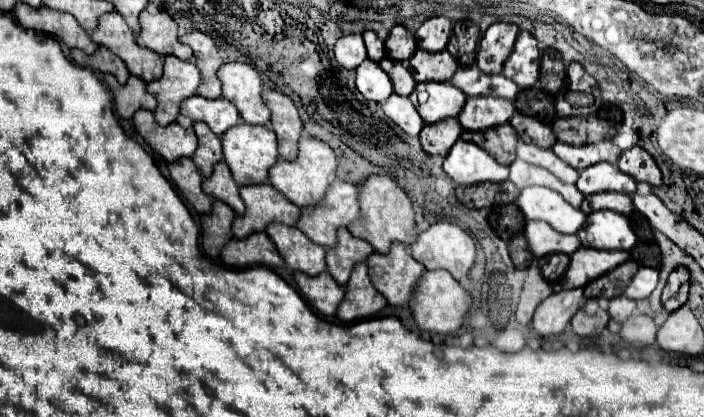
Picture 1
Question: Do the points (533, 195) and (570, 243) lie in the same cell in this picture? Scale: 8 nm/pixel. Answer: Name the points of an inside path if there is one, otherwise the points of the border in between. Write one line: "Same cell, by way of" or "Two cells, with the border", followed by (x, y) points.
Two cells, with the border (527, 221), (541, 220), (547, 222), (550, 226), (552, 226), (554, 230), (558, 230), (558, 232), (564, 234), (577, 234)

